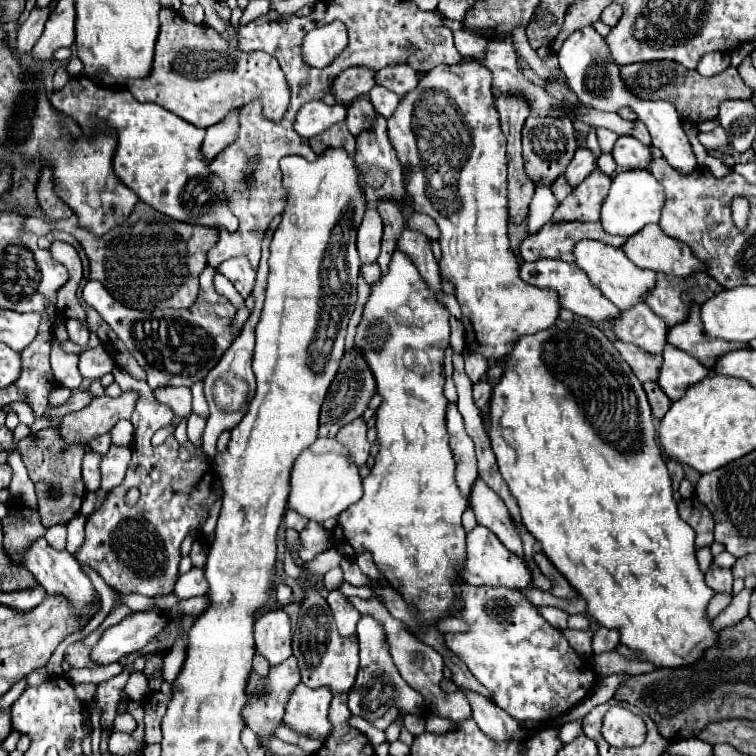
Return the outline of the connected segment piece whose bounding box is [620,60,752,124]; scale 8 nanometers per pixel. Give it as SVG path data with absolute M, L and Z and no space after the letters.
M662 60L662 62L638 62L638 64L628 64L628 66L622 66L620 68L620 74L622 74L622 80L624 84L628 84L628 88L640 96L640 98L664 98L664 100L670 100L680 118L686 120L686 122L692 122L692 124L700 124L704 120L714 120L718 116L718 104L722 100L728 100L728 98L750 98L752 92L750 88L744 84L744 80L740 78L738 74L738 66L730 66L728 70L712 76L712 78L706 78L702 74L698 74L696 70L688 70L688 68L682 68L682 64L674 64L670 60Z

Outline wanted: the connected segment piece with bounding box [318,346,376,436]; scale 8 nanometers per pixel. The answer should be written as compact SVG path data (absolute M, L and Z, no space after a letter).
M352 346L348 350L348 354L344 354L340 368L328 388L326 400L322 404L322 412L320 412L320 432L318 436L336 436L336 432L340 430L340 426L352 422L354 418L362 416L364 410L370 404L370 398L376 394L376 380L372 376L372 370L366 362L366 358L362 356L362 350L358 350L356 346Z

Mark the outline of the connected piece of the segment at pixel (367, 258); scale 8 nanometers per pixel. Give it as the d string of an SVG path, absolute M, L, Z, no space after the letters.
M370 204L364 212L364 220L357 230L356 246L362 264L376 262L382 248L382 218L374 204Z

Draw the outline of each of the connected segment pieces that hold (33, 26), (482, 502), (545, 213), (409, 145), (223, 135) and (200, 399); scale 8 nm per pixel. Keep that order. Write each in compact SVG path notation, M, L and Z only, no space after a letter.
M32 8L26 22L18 30L18 52L28 54L44 32L44 24L50 16L50 8Z
M476 478L474 486L470 490L470 508L474 510L480 526L486 526L488 530L492 530L508 550L524 556L522 542L520 542L516 526L510 518L508 508L498 498L498 494L494 494L494 490L490 490L482 482L482 478Z
M538 186L536 194L532 198L530 204L530 214L528 214L528 224L526 224L526 232L538 232L538 228L542 228L542 224L550 222L554 210L558 206L558 200L554 198L554 194L546 188L546 186Z
M478 62L436 66L420 78L412 92L400 98L400 104L386 120L386 126L400 164L404 162L408 168L404 184L412 198L412 208L434 218L442 232L440 270L456 286L456 298L466 326L466 348L480 352L486 358L502 360L522 336L552 328L562 308L558 292L526 284L518 274L518 260L508 242L506 138L500 132L490 70Z
M234 108L224 120L206 128L202 152L208 160L218 156L218 152L222 152L226 146L230 146L236 140L236 136L238 136L238 114L240 114L240 108Z
M202 382L194 384L192 386L192 394L194 394L194 404L192 404L192 412L198 414L198 416L204 416L208 418L208 404L206 404L206 398L204 398L204 390L202 390Z

